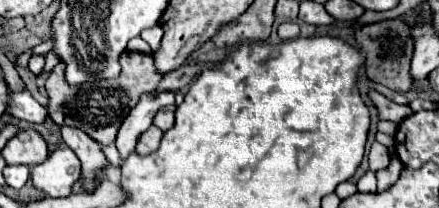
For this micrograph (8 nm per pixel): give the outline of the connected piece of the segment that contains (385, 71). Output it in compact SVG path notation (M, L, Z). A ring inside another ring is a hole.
M388 19L380 23L364 25L356 31L356 41L366 55L366 75L386 85L388 89L408 93L412 91L412 75L410 75L410 59L412 59L412 39L410 39L410 27L398 19Z

